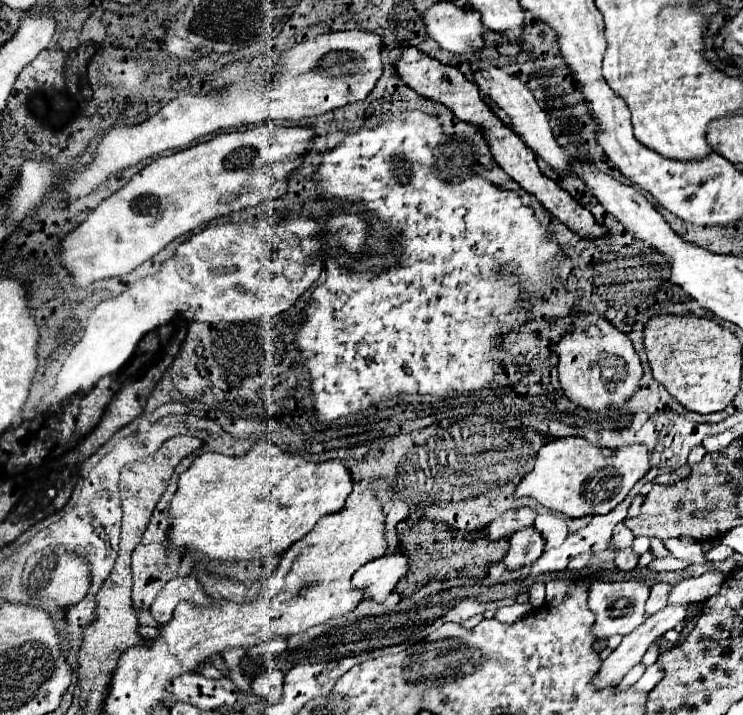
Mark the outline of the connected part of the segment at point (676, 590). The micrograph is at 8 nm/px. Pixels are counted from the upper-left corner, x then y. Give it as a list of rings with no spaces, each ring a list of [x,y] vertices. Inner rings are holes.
[[[704,573],[694,579],[684,579],[668,593],[668,603],[702,603],[712,597],[724,583],[724,573]]]

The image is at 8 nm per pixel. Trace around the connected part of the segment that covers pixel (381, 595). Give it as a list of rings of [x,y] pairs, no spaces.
[[[394,551],[390,555],[382,555],[380,559],[362,565],[354,573],[352,585],[360,589],[366,599],[382,603],[392,593],[394,585],[406,575],[406,569],[408,559],[400,551]]]

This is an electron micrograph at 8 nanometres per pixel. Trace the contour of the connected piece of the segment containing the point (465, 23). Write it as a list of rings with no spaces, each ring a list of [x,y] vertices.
[[[438,1],[422,11],[420,17],[426,35],[450,53],[474,53],[484,45],[484,25],[480,13],[474,9],[464,11],[452,1]]]

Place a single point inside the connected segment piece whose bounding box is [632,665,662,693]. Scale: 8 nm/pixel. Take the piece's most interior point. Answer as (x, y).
(653, 675)

